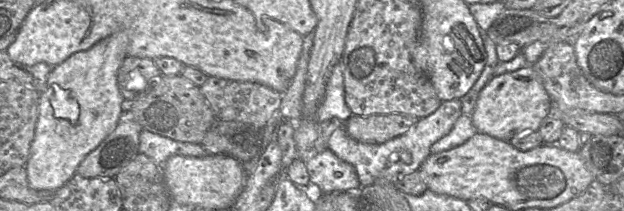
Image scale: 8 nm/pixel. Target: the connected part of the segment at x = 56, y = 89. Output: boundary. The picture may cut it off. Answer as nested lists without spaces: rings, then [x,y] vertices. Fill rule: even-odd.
[[[116,32],[52,67],[46,89],[40,94],[35,135],[25,165],[32,189],[60,189],[76,174],[82,160],[115,129],[125,107],[117,74],[128,56],[128,45],[128,35]]]

